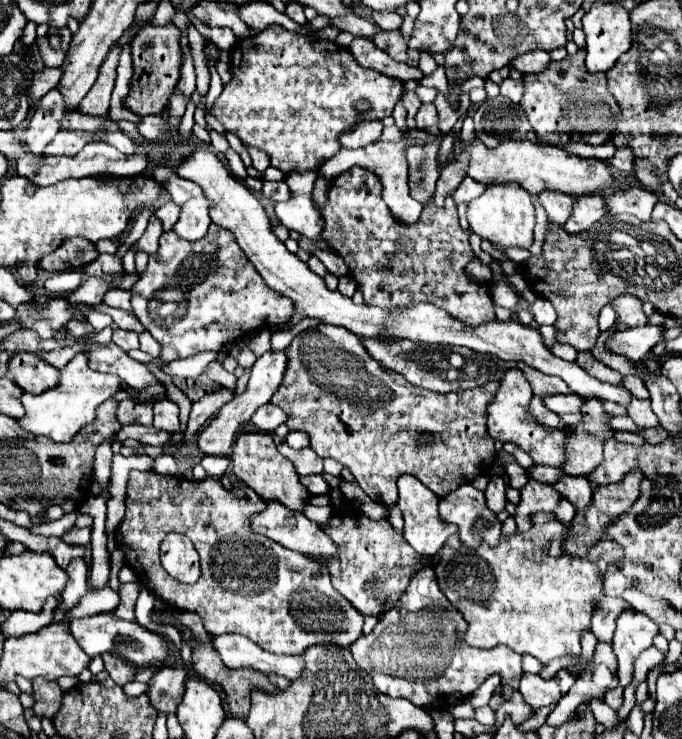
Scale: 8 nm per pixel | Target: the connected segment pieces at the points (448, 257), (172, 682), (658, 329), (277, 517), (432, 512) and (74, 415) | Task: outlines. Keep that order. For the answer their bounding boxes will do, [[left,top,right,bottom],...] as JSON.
[[299,166,495,326],[147,666,185,714],[607,326,663,360],[251,504,337,556],[397,476,457,556],[19,352,123,442]]

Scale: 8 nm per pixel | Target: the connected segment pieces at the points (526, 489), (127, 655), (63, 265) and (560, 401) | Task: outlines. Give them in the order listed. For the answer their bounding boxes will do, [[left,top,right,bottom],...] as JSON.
[[515,480,559,532],[71,612,171,668],[39,238,97,270],[545,394,585,424]]

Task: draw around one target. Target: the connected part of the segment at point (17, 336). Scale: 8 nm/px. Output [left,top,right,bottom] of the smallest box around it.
[1,328,43,356]

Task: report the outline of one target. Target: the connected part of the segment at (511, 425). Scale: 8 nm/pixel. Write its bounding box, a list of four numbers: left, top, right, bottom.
[487,370,573,468]

